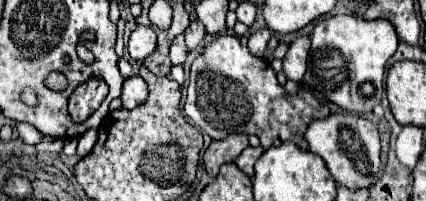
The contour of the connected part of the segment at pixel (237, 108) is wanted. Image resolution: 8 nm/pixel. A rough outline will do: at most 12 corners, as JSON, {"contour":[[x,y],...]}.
{"contour":[[237,36],[191,64],[185,114],[213,140],[293,140],[329,108],[291,96]]}

